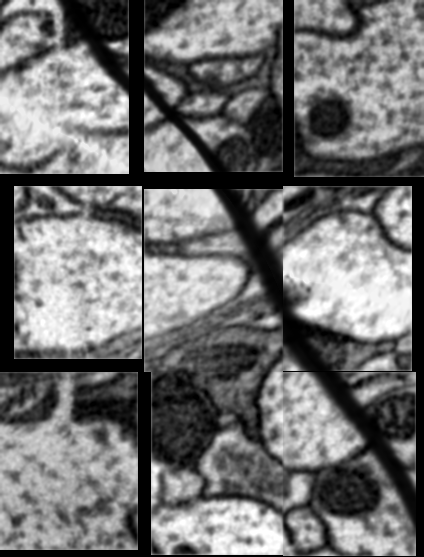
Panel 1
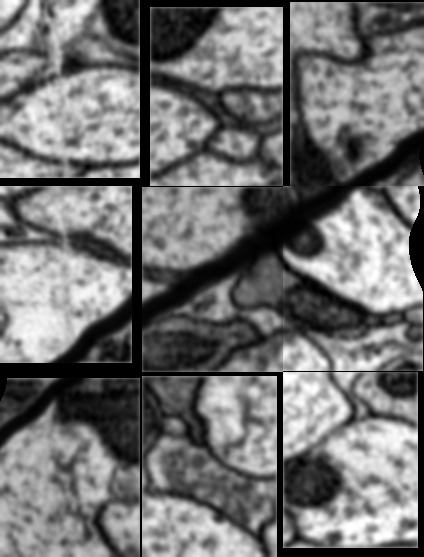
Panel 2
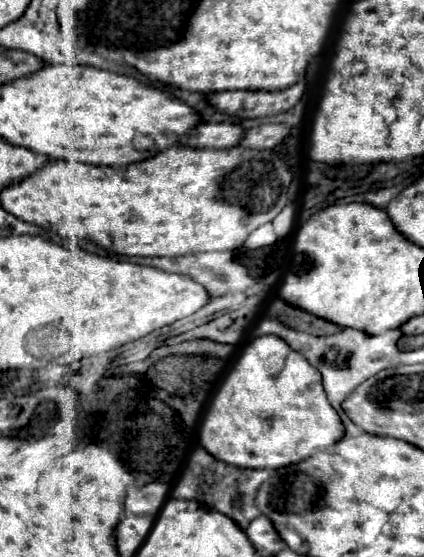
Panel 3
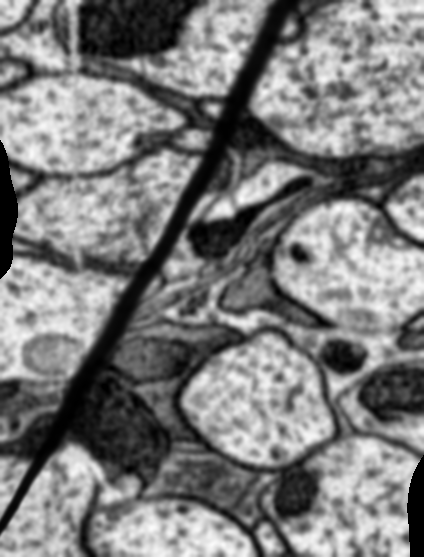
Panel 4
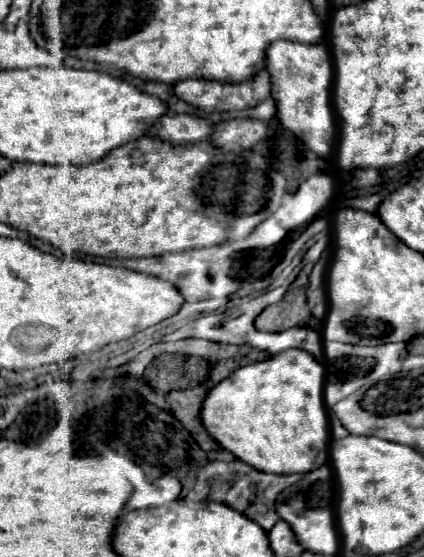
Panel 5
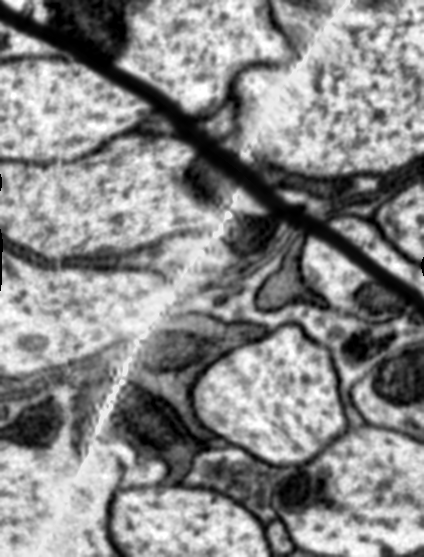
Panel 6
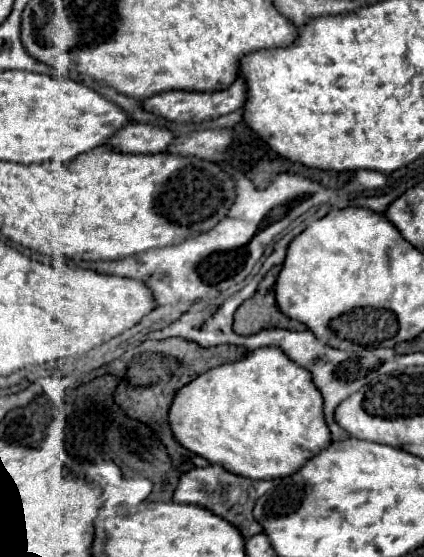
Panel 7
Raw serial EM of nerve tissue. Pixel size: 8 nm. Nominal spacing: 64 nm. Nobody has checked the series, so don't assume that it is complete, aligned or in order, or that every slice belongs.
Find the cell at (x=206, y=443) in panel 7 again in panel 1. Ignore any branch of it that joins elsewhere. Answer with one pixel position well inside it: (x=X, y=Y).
(x=311, y=401)

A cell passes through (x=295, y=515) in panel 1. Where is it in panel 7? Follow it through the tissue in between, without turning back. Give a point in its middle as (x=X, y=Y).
(x=260, y=553)

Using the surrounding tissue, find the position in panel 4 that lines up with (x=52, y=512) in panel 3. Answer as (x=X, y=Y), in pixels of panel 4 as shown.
(x=26, y=512)

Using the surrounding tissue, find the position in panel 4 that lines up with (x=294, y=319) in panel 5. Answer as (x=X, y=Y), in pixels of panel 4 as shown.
(x=256, y=298)

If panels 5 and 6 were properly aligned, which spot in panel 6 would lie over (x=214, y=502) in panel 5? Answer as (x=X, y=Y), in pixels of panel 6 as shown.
(x=208, y=487)

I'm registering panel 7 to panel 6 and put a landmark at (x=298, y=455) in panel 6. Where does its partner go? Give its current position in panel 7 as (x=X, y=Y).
(x=285, y=468)

